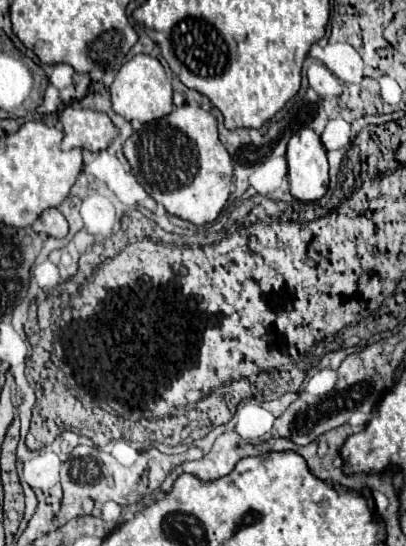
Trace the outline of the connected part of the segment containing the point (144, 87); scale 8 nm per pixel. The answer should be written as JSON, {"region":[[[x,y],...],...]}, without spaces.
{"region":[[[137,54],[129,62],[125,62],[119,68],[109,92],[111,92],[113,110],[121,114],[125,120],[151,122],[151,120],[167,116],[173,110],[171,80],[167,78],[161,62],[149,54]]]}

